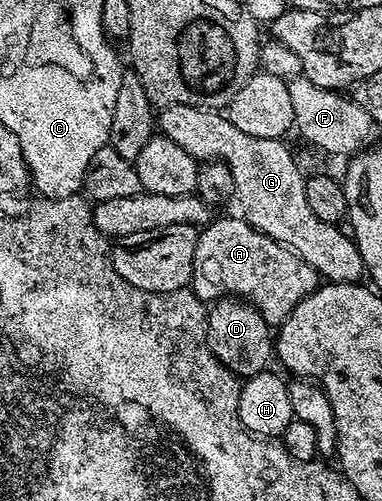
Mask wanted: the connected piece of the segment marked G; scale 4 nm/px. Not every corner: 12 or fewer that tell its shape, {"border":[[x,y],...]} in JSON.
{"border":[[159,108],[158,131],[225,163],[242,218],[321,280],[360,283],[362,253],[310,209],[284,139],[227,114]]}

